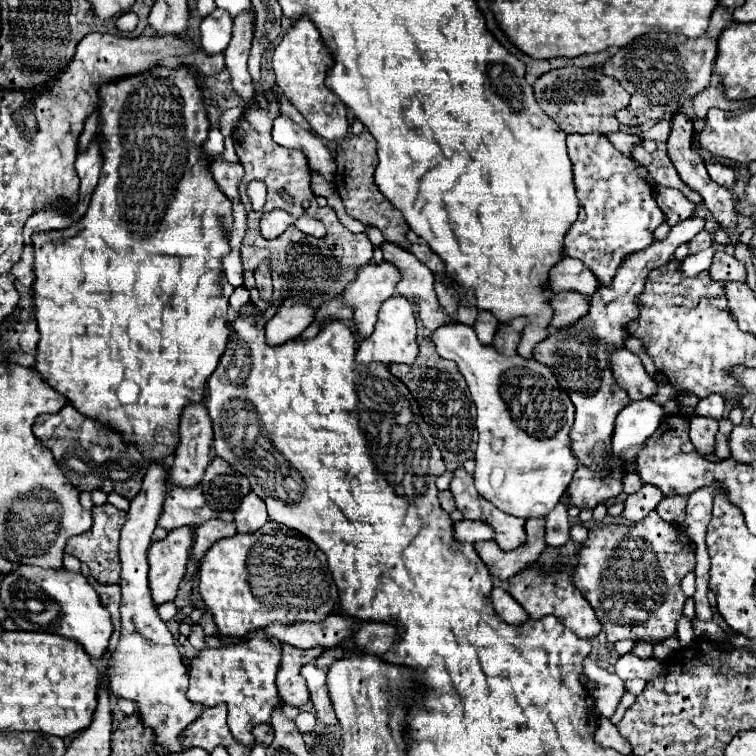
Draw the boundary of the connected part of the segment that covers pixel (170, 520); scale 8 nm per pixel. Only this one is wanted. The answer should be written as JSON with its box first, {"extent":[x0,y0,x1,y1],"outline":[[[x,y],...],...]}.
{"extent":[158,486,232,530],"outline":[[[172,486],[170,494],[164,500],[164,508],[158,518],[158,526],[162,526],[164,530],[174,530],[174,528],[186,526],[186,524],[198,526],[216,516],[224,518],[226,522],[232,522],[230,512],[216,514],[208,508],[200,486],[192,486],[192,488]]]}

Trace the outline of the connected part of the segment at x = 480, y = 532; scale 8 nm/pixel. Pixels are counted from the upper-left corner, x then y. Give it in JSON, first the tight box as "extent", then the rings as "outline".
{"extent":[454,520,492,544],"outline":[[[458,520],[454,522],[454,540],[458,544],[474,544],[478,540],[490,540],[492,538],[492,528],[484,522],[474,522],[474,520]]]}

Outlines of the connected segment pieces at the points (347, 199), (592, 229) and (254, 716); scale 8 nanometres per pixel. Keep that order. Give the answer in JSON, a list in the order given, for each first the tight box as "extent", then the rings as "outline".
[{"extent":[334,130,414,250],"outline":[[[364,130],[358,136],[348,136],[348,138],[340,140],[338,148],[336,148],[338,170],[336,170],[336,180],[334,180],[334,184],[338,188],[338,194],[342,196],[342,202],[344,202],[344,208],[348,212],[348,216],[360,220],[362,224],[370,224],[370,226],[380,228],[388,242],[394,242],[394,244],[398,244],[402,248],[408,248],[408,250],[414,250],[412,244],[406,238],[406,234],[410,230],[408,222],[404,220],[400,210],[396,210],[388,202],[388,198],[378,190],[378,186],[374,182],[376,160],[378,160],[376,158],[376,140],[372,138],[372,134],[368,130]]]},{"extent":[564,134,664,286],"outline":[[[568,134],[568,154],[574,164],[574,186],[576,186],[576,196],[580,200],[580,216],[566,234],[564,250],[570,258],[582,260],[594,272],[594,276],[602,286],[608,286],[612,284],[612,276],[616,274],[616,268],[626,254],[640,252],[652,244],[654,230],[664,222],[664,214],[656,206],[652,188],[634,170],[632,160],[620,154],[606,136]]]},{"extent":[188,632,282,746],"outline":[[[256,632],[248,640],[238,640],[220,648],[204,648],[190,662],[190,688],[188,700],[202,706],[214,706],[224,702],[228,706],[228,726],[240,744],[250,746],[254,742],[252,728],[258,724],[268,724],[272,712],[280,704],[280,694],[276,688],[276,672],[282,658],[280,640],[272,640]]]}]

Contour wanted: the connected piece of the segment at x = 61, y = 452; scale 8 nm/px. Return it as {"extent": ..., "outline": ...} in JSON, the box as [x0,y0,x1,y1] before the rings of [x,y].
{"extent":[34,404,148,500],"outline":[[[66,404],[56,414],[40,414],[34,422],[34,434],[44,446],[52,450],[56,464],[80,492],[118,492],[128,500],[140,492],[142,478],[148,468],[148,460],[144,460],[142,450],[136,444],[126,442],[124,436],[112,426],[84,416],[72,404]]]}

